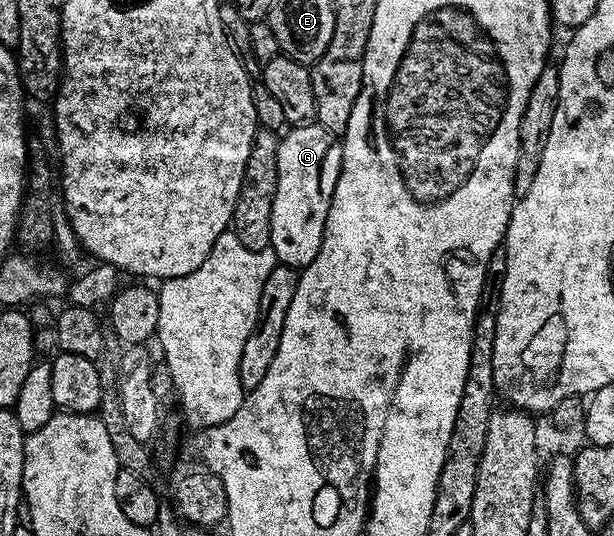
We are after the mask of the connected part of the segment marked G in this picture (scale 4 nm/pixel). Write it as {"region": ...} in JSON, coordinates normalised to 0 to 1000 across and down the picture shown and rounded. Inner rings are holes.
{"region":[[[513,228],[477,235],[456,259],[453,353],[446,360],[446,390],[440,405],[440,435],[443,437],[440,459],[461,496],[493,502],[505,494],[505,487],[511,487],[511,479],[518,479],[518,465],[524,457],[524,442],[531,427],[531,397],[537,397],[537,375],[544,368],[544,345],[550,345],[550,323],[559,291],[560,276],[555,261]]]}

